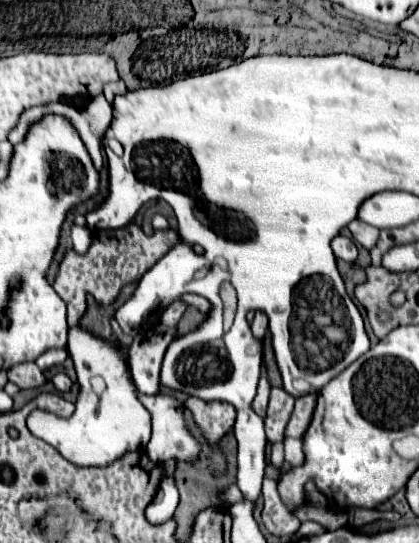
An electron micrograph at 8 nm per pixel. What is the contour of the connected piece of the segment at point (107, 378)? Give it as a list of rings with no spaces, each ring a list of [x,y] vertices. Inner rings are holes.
[[[77,325],[69,329],[67,349],[81,385],[75,413],[59,419],[49,417],[47,411],[33,411],[29,415],[29,431],[79,467],[107,467],[107,463],[121,459],[129,451],[145,449],[151,439],[151,416],[136,397],[123,347]]]

